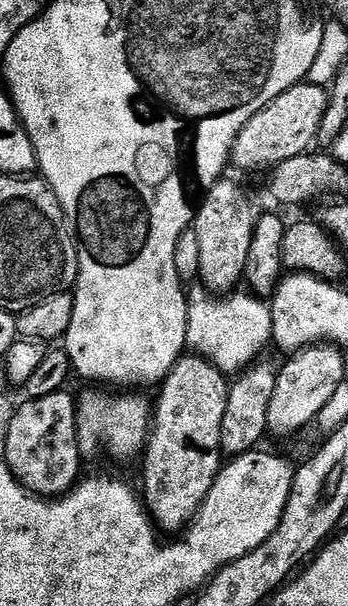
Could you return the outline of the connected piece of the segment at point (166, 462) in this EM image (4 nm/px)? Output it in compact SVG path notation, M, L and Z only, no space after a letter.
M151 427L147 437L146 448L141 456L141 462L143 462L143 491L141 487L141 495L145 500L145 506L149 512L150 518L154 520L162 530L164 527L167 531L175 531L171 533L182 532L187 524L195 518L195 514L199 511L199 506L203 504L205 497L209 493L209 489L213 485L213 481L220 473L221 462L219 463L219 459L221 460L221 449L213 449L213 445L209 445L209 441L205 443L205 441L199 441L199 437L191 437L191 435L187 435L187 437L177 437L177 435L159 435L159 429L157 429L157 427Z

